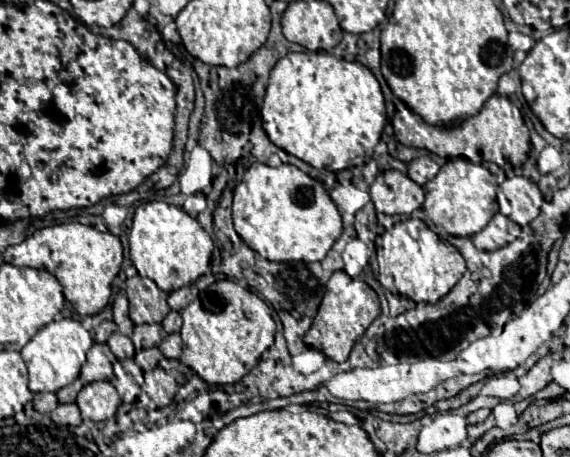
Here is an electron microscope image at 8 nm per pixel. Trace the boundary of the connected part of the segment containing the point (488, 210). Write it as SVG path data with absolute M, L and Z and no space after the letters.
M464 158L448 160L440 168L438 176L424 186L426 202L422 208L428 217L427 222L432 223L434 228L442 226L447 234L452 236L474 236L498 212L496 188L498 184L494 182L494 176L482 164L473 163Z

